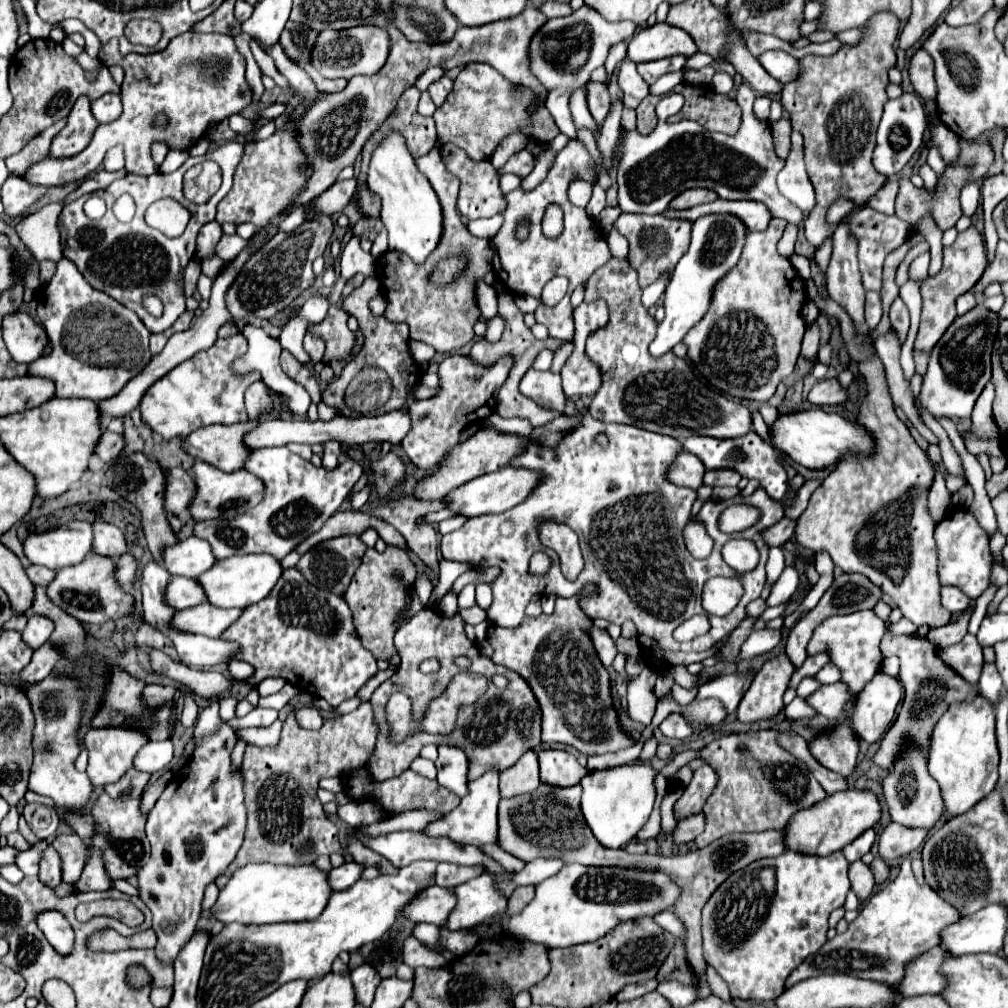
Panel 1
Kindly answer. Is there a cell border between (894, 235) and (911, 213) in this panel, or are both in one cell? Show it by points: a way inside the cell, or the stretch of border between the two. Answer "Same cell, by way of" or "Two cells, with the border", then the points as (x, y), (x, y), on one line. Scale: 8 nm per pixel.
Two cells, with the border (880, 295), (881, 286), (883, 286), (883, 266), (886, 257), (902, 245), (909, 235), (909, 223), (903, 219), (898, 219), (895, 214)

